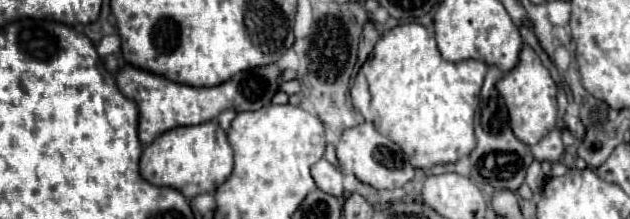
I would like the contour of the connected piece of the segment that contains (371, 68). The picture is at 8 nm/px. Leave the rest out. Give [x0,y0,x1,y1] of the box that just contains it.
[351,23,487,169]

